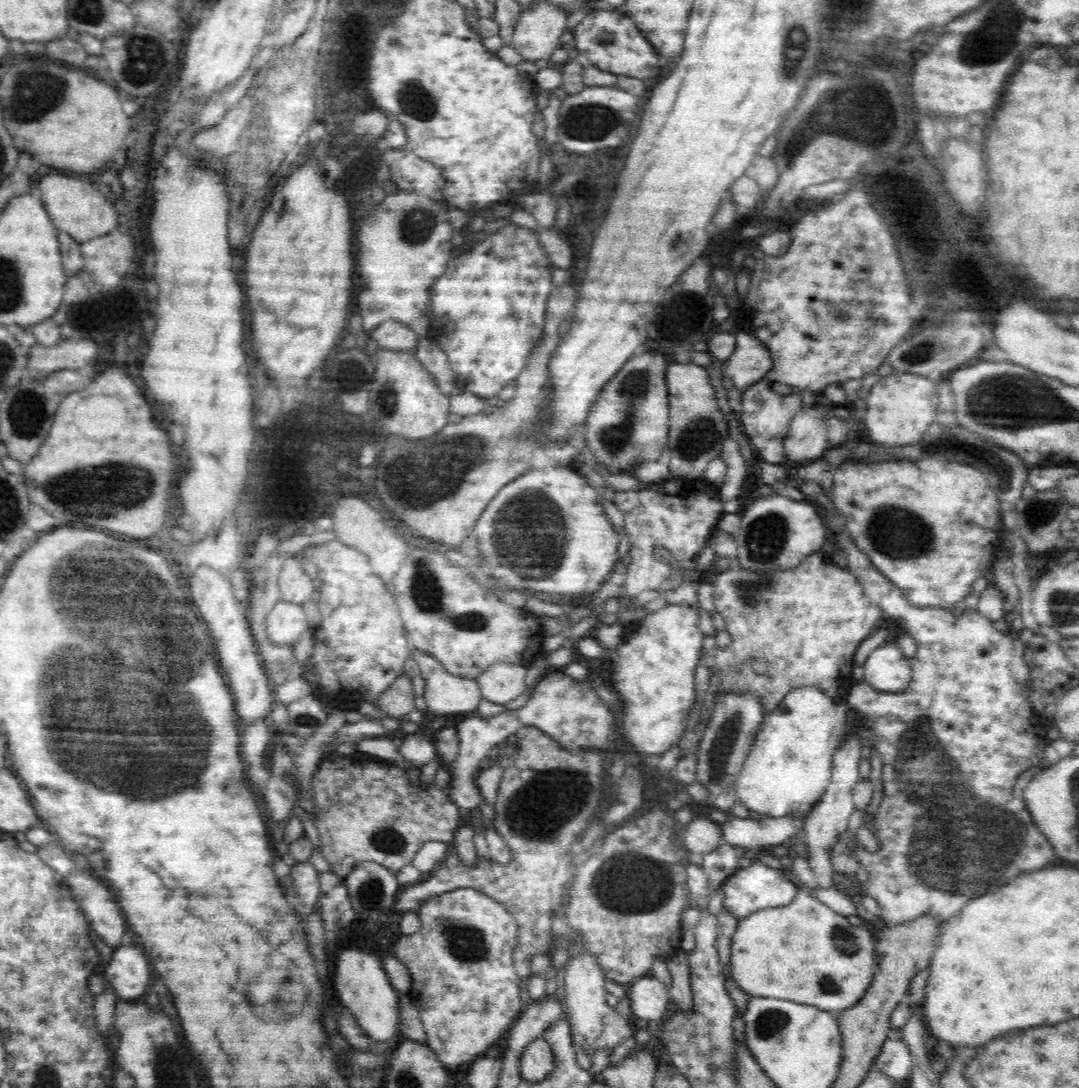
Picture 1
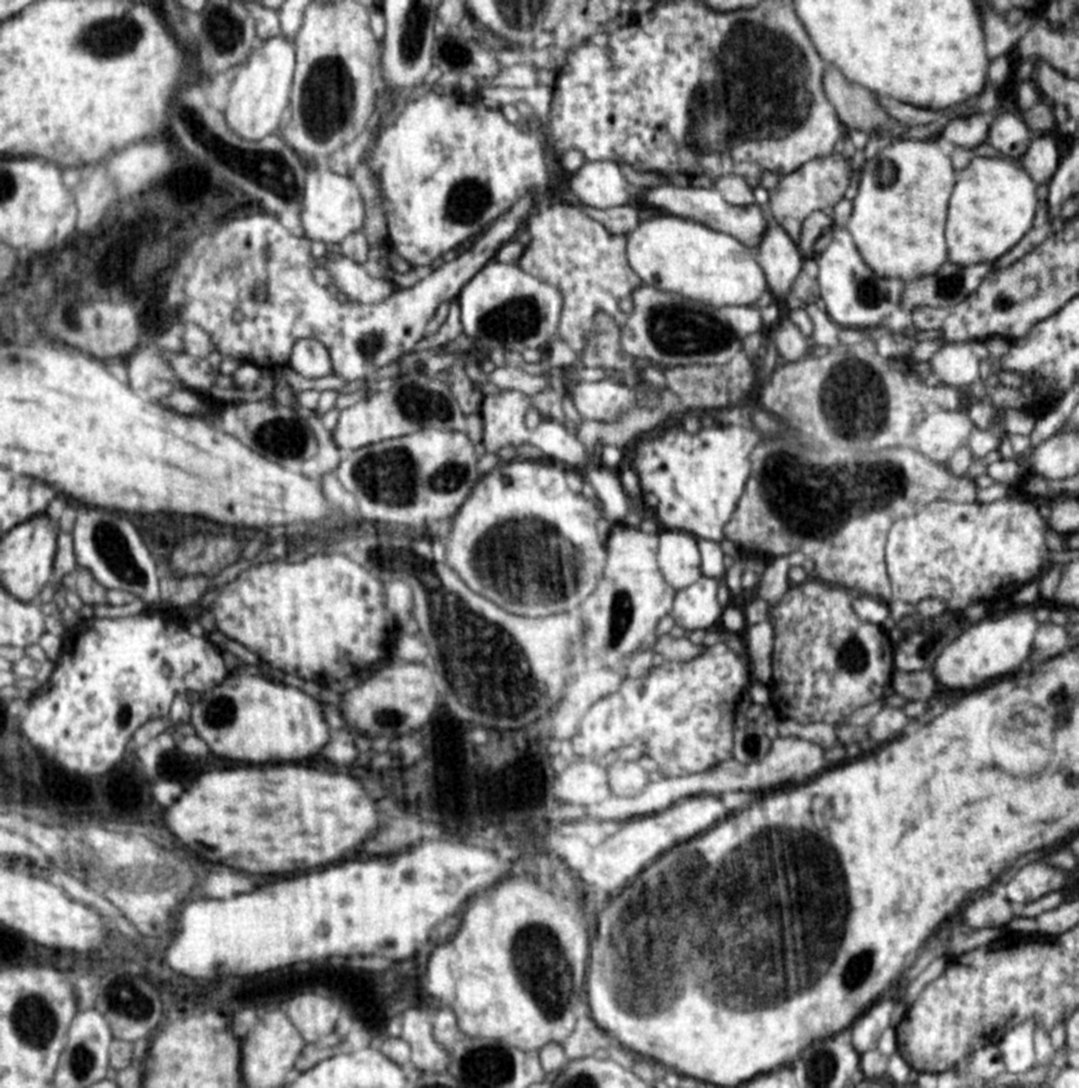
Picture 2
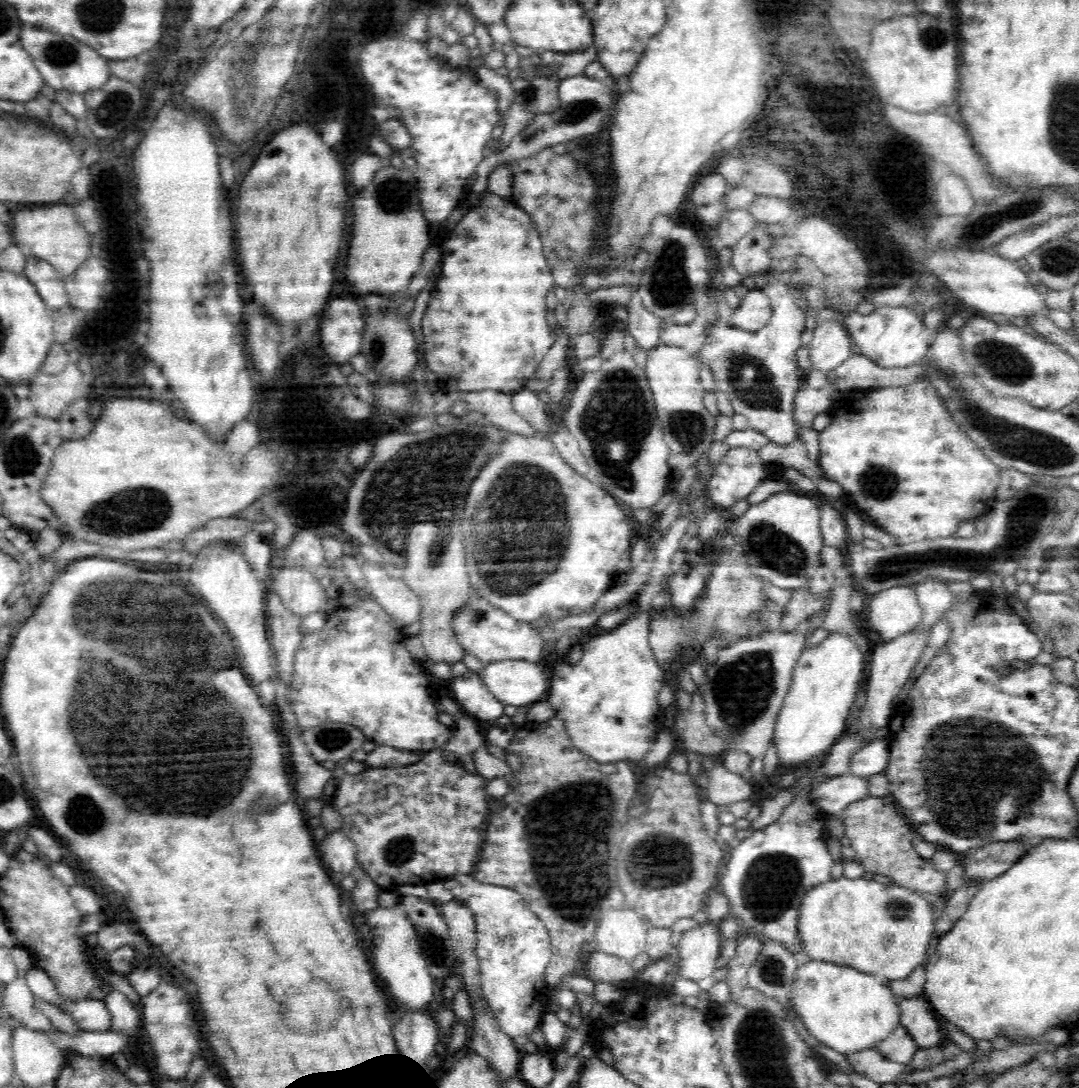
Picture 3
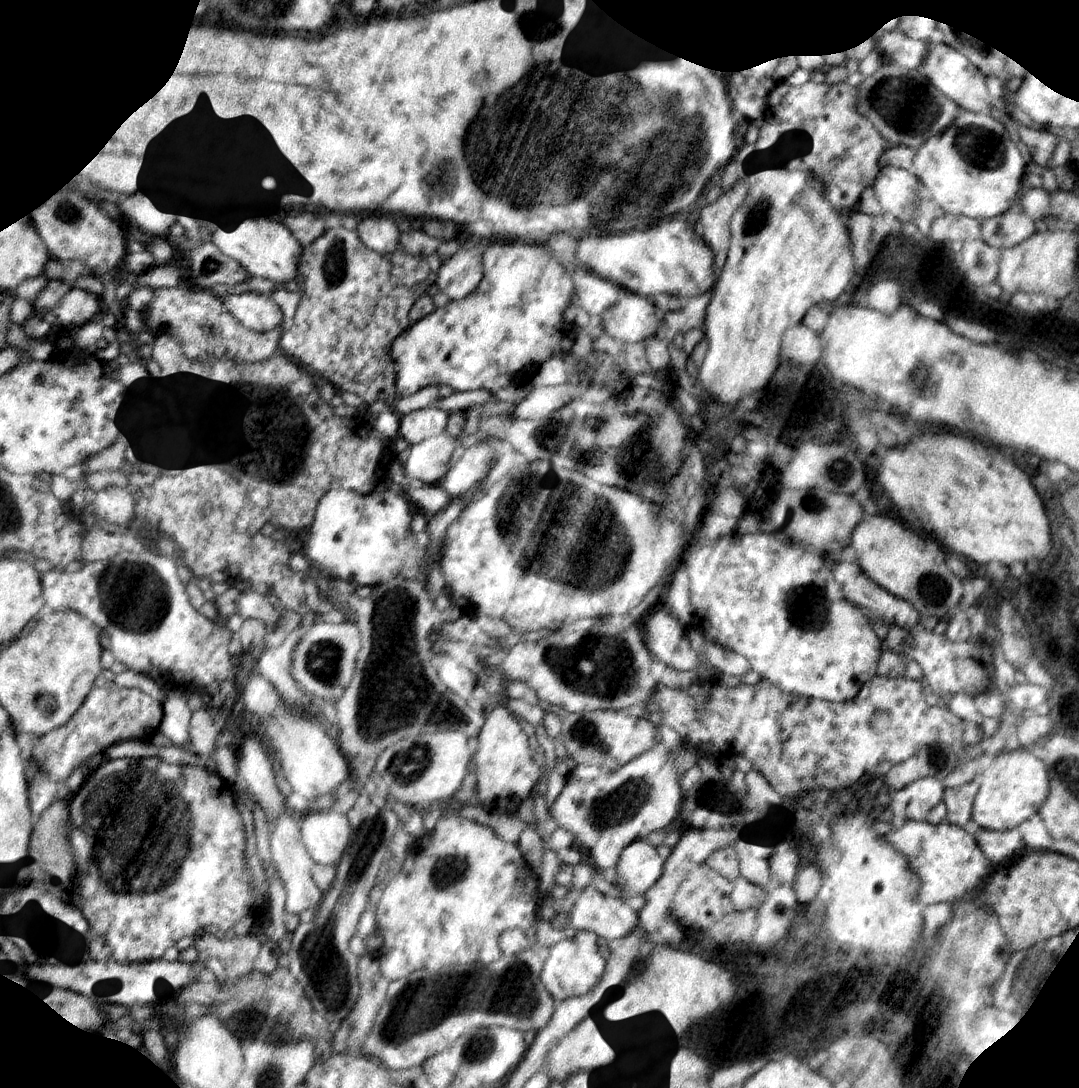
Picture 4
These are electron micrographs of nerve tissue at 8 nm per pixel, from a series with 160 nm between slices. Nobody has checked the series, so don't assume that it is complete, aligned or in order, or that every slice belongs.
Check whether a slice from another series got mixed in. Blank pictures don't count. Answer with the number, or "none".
none

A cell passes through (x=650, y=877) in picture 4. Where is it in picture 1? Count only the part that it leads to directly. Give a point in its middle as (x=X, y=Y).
(x=750, y=363)

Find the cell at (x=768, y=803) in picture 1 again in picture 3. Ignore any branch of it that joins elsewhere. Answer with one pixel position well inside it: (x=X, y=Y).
(x=824, y=686)

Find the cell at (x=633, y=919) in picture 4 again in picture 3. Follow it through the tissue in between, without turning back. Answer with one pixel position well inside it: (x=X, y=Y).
(x=831, y=347)

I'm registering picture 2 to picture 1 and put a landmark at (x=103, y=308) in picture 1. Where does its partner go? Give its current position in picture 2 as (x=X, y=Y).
(x=368, y=1010)

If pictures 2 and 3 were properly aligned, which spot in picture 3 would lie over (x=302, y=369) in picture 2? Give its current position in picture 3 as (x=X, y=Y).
(x=731, y=320)

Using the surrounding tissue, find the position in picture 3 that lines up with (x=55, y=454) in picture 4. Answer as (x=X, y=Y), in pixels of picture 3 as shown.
(x=687, y=1014)

